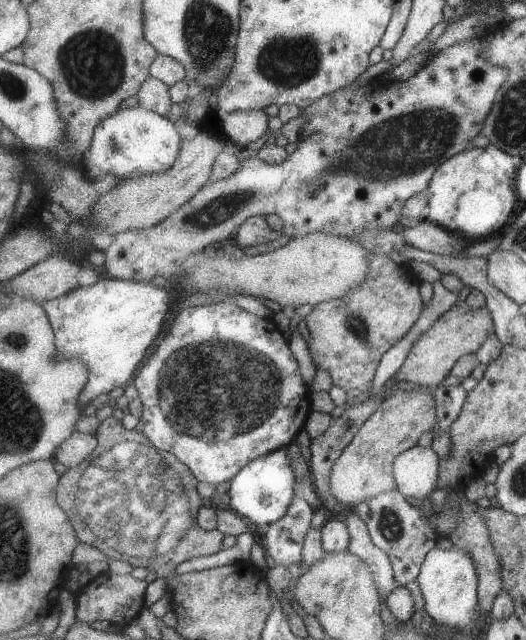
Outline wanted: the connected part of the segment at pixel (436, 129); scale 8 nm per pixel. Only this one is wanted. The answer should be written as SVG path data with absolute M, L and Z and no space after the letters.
M473 35L471 38L463 40L458 44L454 44L438 52L434 51L431 62L427 62L425 68L421 68L415 76L411 76L406 81L398 82L397 80L389 79L387 81L372 81L366 84L349 84L347 87L339 88L335 92L325 94L315 104L311 104L311 106L307 106L307 108L302 110L300 116L303 118L303 125L301 126L297 139L299 148L293 154L290 154L285 162L272 165L261 163L260 160L253 158L241 160L238 169L232 175L216 181L209 180L189 202L185 202L177 212L173 212L163 222L151 228L141 229L140 231L137 228L133 228L113 236L106 244L105 250L103 250L105 264L100 273L107 277L116 278L117 280L130 280L142 283L147 282L151 278L155 278L155 276L161 276L161 278L183 276L189 270L189 267L195 264L194 261L191 261L193 259L192 254L203 252L207 246L210 244L213 245L215 242L233 240L238 228L248 218L257 215L268 216L269 214L276 214L277 216L281 216L285 224L283 233L293 237L309 236L309 234L325 232L325 234L353 238L355 234L361 234L365 230L391 230L393 226L399 224L399 218L403 217L403 207L407 203L407 200L413 198L415 194L426 192L433 176L436 175L437 169L456 154L467 150L467 146L473 142L473 138L477 138L483 132L483 128L485 128L483 122L487 120L487 116L489 116L489 112L493 108L497 90L503 86L509 76L509 69L491 64L487 60L487 56L485 56L485 46L483 44L485 44L484 36Z

